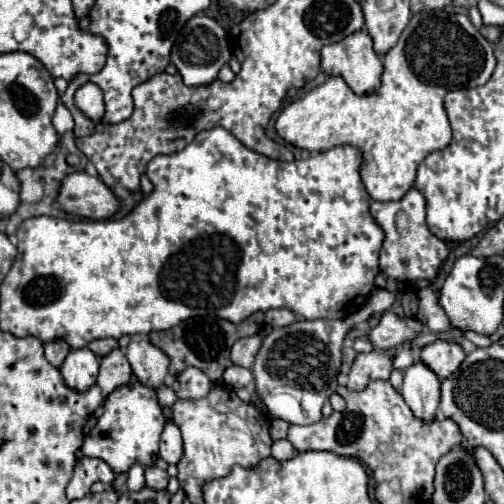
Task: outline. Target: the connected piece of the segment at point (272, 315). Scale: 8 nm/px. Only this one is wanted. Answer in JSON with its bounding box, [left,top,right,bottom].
[265,309,297,327]

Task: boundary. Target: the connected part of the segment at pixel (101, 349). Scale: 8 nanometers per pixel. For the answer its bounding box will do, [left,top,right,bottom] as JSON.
[87,339,117,357]

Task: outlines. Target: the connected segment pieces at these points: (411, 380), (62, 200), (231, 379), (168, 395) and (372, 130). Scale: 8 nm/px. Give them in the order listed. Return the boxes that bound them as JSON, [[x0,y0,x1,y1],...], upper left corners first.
[[401,361,441,419],[57,171,119,219],[223,365,253,387],[157,385,177,407],[275,7,497,201]]

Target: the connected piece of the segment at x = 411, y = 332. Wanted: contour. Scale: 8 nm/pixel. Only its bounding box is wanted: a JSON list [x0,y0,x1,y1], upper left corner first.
[367,311,421,349]

